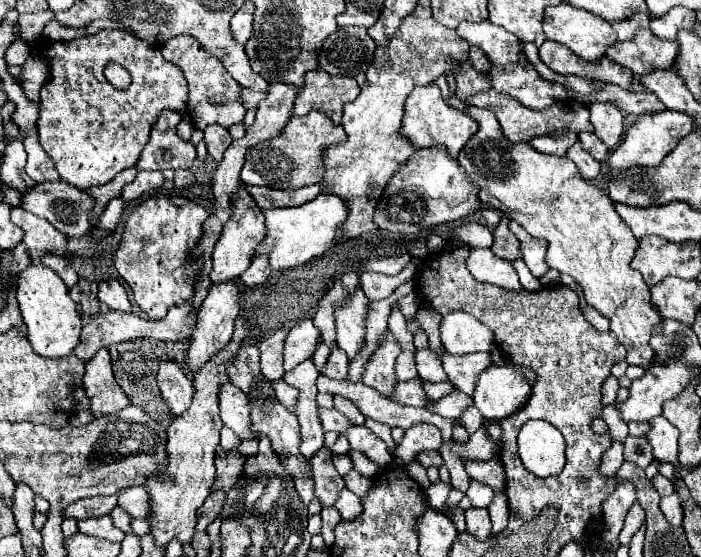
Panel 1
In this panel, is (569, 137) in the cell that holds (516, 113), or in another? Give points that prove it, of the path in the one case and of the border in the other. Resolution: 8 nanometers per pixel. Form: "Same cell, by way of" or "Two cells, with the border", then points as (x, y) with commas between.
Two cells, with the border (529, 143), (530, 139), (536, 138), (538, 135), (545, 135), (557, 130), (568, 130), (578, 134)

